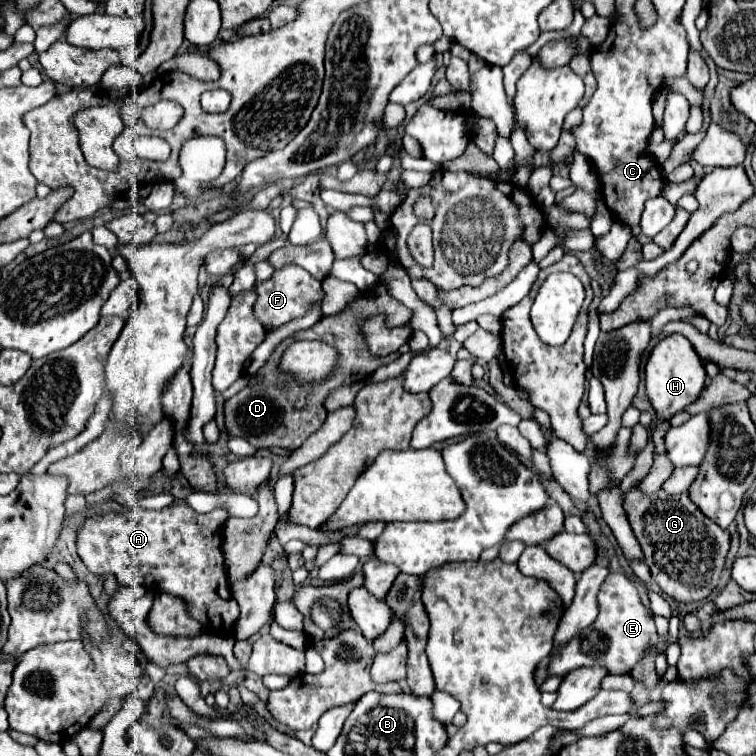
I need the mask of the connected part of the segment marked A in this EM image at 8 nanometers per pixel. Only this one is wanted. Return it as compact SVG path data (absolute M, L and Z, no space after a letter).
M181 503L161 511L135 509L113 517L109 513L83 523L77 553L91 573L111 573L119 585L143 585L169 593L185 601L189 615L203 625L205 633L229 637L239 621L239 605L231 595L223 563L221 531L225 521L227 515L223 511L199 515Z

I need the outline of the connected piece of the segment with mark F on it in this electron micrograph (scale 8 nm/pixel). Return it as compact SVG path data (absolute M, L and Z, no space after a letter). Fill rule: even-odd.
M293 265L285 267L285 269L279 269L279 271L273 273L271 279L267 279L263 283L257 283L255 293L257 293L257 301L253 305L253 315L257 317L259 323L263 323L267 331L277 329L279 325L287 323L289 319L293 319L297 315L303 315L313 301L323 299L321 281L313 279L305 269L293 267Z

